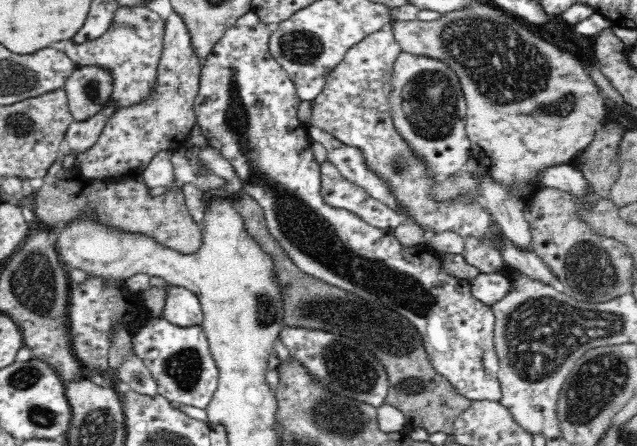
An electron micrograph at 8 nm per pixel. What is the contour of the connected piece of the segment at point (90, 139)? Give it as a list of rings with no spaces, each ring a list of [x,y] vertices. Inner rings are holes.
[[[110,101],[106,104],[106,109],[102,113],[98,113],[96,117],[92,117],[88,121],[82,121],[82,123],[73,122],[65,135],[70,152],[78,156],[91,149],[98,142],[108,119],[116,111],[117,107],[114,106],[114,102]]]

